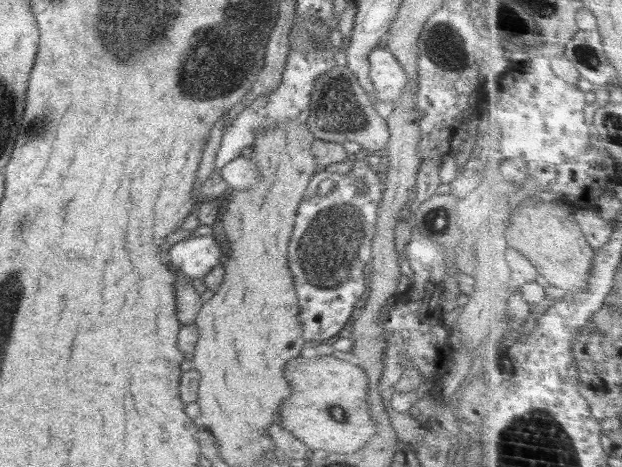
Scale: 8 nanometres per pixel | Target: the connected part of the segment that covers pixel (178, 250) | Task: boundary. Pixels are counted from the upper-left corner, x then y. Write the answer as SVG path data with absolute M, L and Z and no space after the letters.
M213 234L179 241L166 254L171 267L194 279L211 272L223 256L225 252Z

